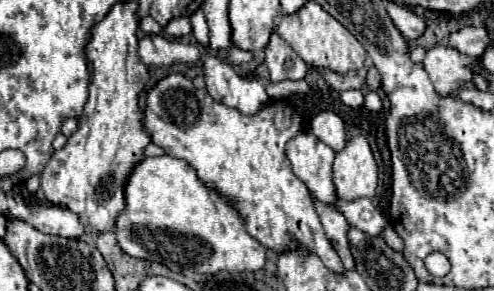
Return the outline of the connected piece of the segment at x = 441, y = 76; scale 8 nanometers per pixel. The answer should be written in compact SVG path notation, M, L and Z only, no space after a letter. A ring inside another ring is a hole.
M434 46L426 52L422 66L430 76L434 90L440 96L450 96L456 90L460 90L466 82L472 80L474 74L466 68L472 60L474 58L458 54L458 50L454 50L454 48Z

